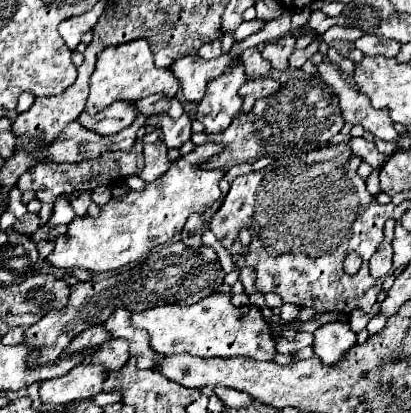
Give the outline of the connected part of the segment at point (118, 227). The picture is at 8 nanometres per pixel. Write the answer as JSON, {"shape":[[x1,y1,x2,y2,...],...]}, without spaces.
{"shape":[[216,143,198,145,188,155,172,161,170,169,156,181,146,183,142,191,128,189,122,199,112,197,100,207,98,217,74,217,72,223,68,223,66,235,56,237,54,251,46,257,46,263,58,269,76,267,90,273,104,273,134,263,150,249,168,243,176,233,182,231,190,213,204,213,204,209,220,197,218,181,222,179,224,171,208,171,200,167,200,163,220,151,220,145]]}

